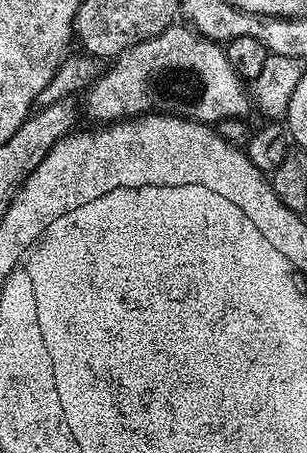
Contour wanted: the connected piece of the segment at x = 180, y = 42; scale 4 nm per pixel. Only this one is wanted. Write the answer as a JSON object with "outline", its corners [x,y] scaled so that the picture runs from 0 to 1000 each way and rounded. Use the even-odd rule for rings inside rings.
{"outline":[[[606,51],[554,55],[547,64],[524,68],[524,77],[511,77],[498,86],[472,86],[459,95],[446,95],[427,108],[414,108],[407,115],[388,119],[388,124],[371,128],[371,132],[365,132],[352,143],[362,146],[355,146],[349,155],[339,150],[332,159],[319,163],[277,205],[277,214],[283,214],[283,249],[303,265],[309,265],[309,272],[371,272],[378,267],[407,267],[430,258],[463,258],[482,249],[508,247],[508,243],[524,249],[554,249],[564,258],[606,258],[612,267],[697,272],[704,267],[730,267],[749,258],[801,260],[808,256],[805,247],[814,245],[818,236],[824,241],[821,216],[805,216],[808,190],[798,185],[788,170],[769,166],[759,157],[759,148],[746,148],[746,130],[739,128],[730,102],[710,91],[684,91],[678,82],[658,79],[645,64]]]}

